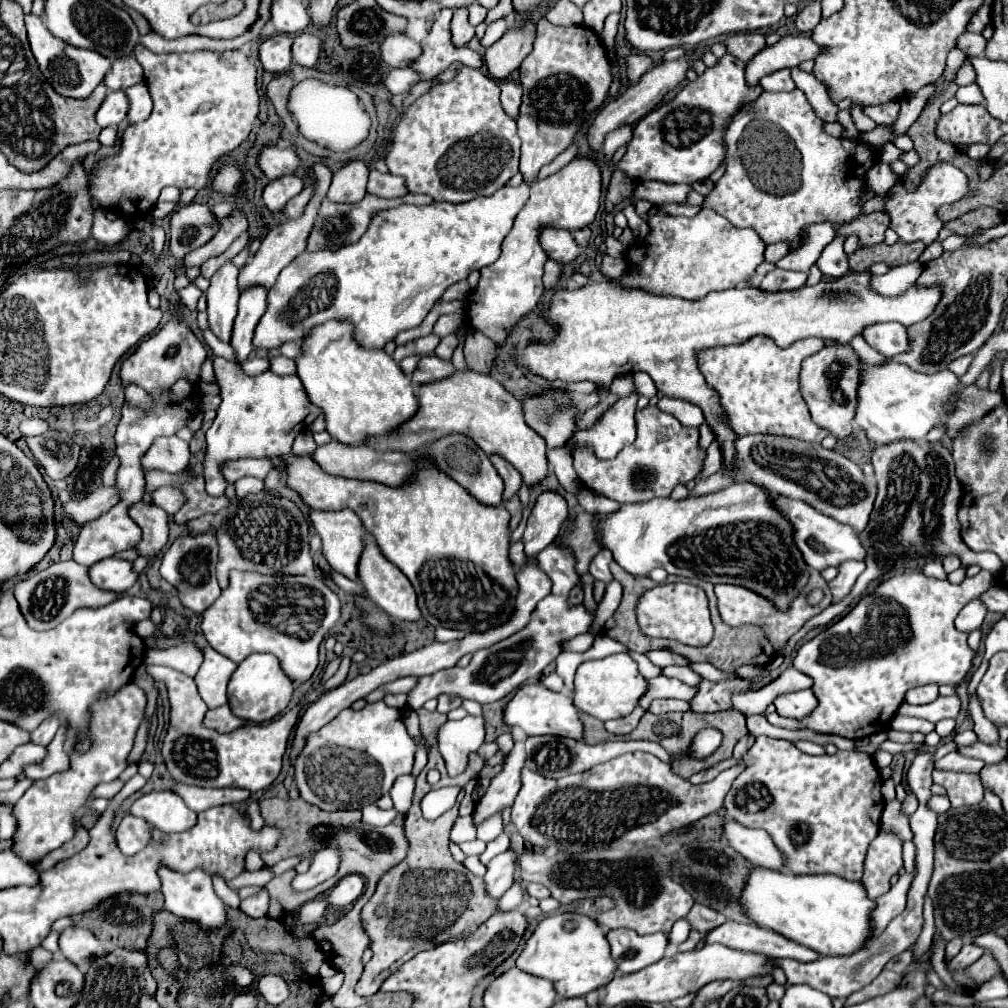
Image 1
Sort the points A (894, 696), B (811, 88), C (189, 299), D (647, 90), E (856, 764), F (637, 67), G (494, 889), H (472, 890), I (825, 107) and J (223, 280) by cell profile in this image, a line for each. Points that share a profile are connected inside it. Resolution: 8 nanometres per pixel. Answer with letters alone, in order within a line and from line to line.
A
B I
C
D
E
F
G
H
J

